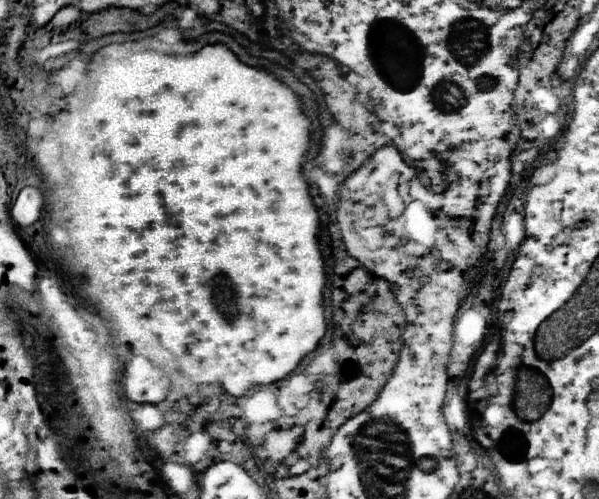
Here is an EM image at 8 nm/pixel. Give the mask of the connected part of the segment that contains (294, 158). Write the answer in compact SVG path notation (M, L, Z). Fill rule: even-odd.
M234 42L234 46L224 44L206 44L202 50L186 56L176 54L162 54L158 50L138 50L128 52L122 58L118 56L118 46L112 50L108 48L108 56L102 60L92 60L90 68L86 72L86 78L76 86L72 96L66 96L60 100L58 108L54 110L52 128L54 138L62 144L62 164L66 172L64 186L58 186L52 190L50 196L50 222L52 226L60 226L70 236L70 250L74 256L74 272L84 278L86 294L94 306L98 308L98 314L108 322L112 336L104 336L104 340L110 340L108 344L118 344L124 350L124 378L122 386L126 396L132 402L150 402L158 404L168 396L170 380L168 376L156 368L154 362L154 338L158 338L160 346L176 358L178 370L186 374L196 384L220 384L228 394L232 396L244 396L250 386L254 384L276 384L284 380L292 370L300 366L306 354L310 354L320 340L326 334L326 316L324 316L324 288L326 288L326 270L324 270L324 258L318 244L318 232L320 232L320 214L312 202L310 196L310 184L302 174L302 164L306 160L306 152L310 146L310 134L312 124L310 118L304 114L300 96L286 86L282 80L294 80L298 78L302 83L315 93L315 99L322 102L322 128L325 129L333 121L332 116L323 105L323 92L316 81L304 70L296 68L288 56L276 48L268 48L266 44L256 44L256 52L240 52L240 44ZM90 176L94 176L94 198L90 198Z

